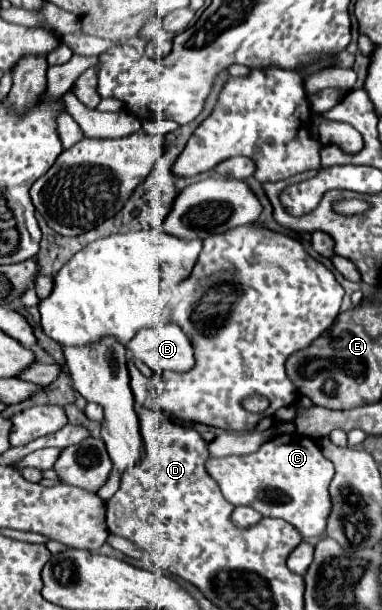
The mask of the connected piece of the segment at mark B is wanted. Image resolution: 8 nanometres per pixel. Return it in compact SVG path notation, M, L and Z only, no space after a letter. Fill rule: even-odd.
M175 323L157 329L141 329L127 343L127 349L133 353L133 357L149 365L157 375L163 375L165 371L185 373L195 365L193 347Z

